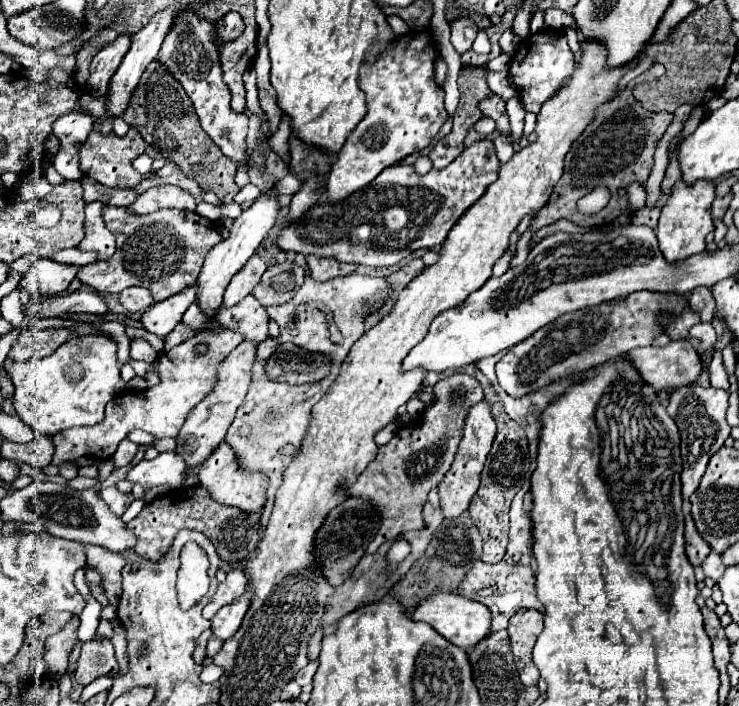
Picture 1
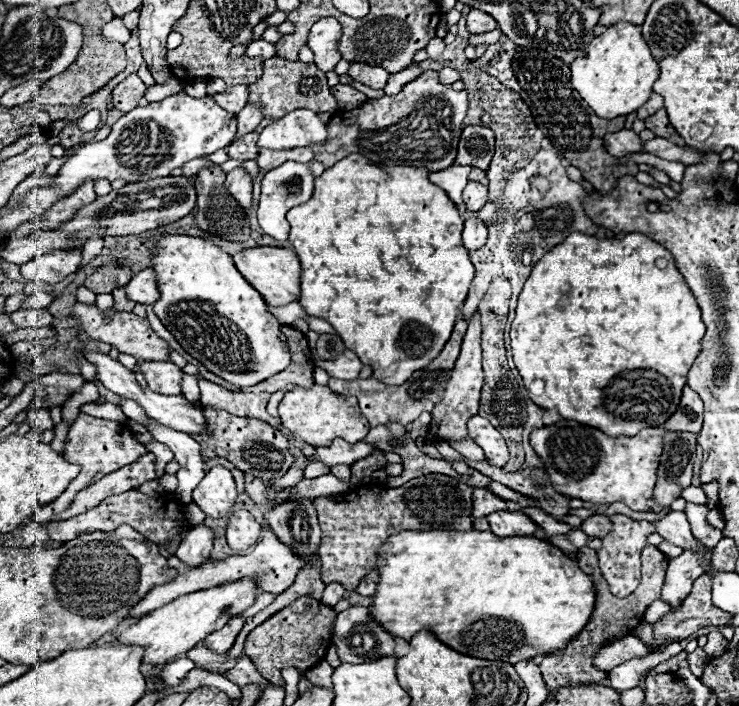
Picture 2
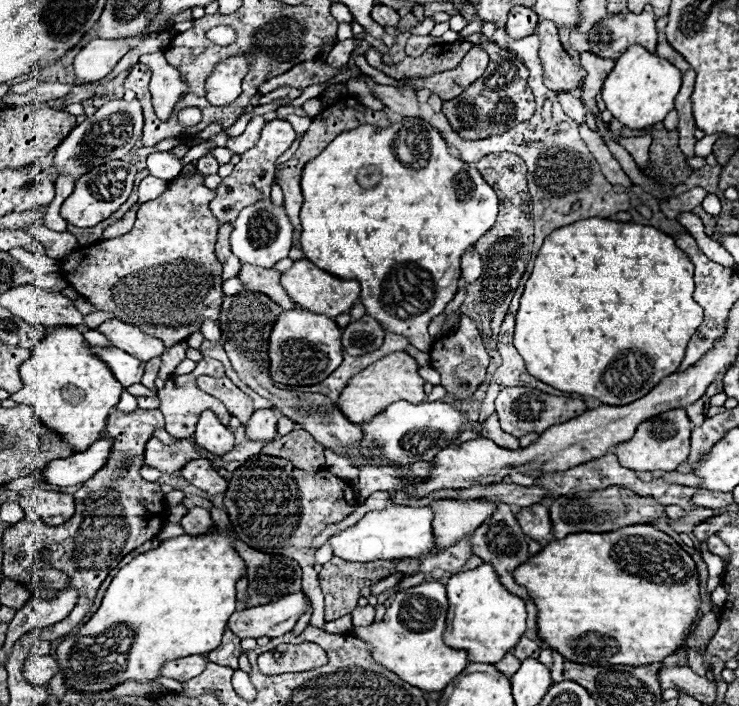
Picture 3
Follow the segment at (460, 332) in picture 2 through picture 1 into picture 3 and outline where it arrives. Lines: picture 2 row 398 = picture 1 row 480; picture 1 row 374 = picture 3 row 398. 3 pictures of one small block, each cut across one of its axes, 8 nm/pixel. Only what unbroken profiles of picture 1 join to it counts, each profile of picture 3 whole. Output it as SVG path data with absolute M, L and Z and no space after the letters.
M462 314L458 330L442 336L434 342L430 350L430 366L440 374L440 386L446 390L446 394L452 400L468 400L474 396L478 386L484 382L486 368L488 368L488 354L482 346L482 338L478 334L478 328L470 316Z

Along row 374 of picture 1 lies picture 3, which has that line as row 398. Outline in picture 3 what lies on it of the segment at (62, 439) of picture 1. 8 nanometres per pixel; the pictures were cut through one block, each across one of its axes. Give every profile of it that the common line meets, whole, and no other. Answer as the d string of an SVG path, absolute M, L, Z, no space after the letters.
M204 356L190 374L174 376L167 380L164 388L158 390L158 399L160 402L158 409L164 418L166 418L166 430L170 432L170 436L174 436L174 438L190 438L190 436L194 434L194 428L196 428L196 424L198 424L198 418L200 418L200 414L202 414L204 410L212 410L222 424L228 424L230 414L228 414L226 406L224 406L220 400L216 400L214 396L202 392L196 384L196 379L199 376L204 376L204 374L206 374L206 376L222 377L225 376L225 370L222 368L220 362L210 360L208 356Z

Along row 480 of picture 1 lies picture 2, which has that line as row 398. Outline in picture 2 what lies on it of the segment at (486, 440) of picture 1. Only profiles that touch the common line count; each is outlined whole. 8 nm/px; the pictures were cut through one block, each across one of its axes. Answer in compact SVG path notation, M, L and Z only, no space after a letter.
M474 312L472 318L468 320L468 332L464 336L462 350L460 350L460 356L456 360L456 366L452 368L450 380L444 388L444 396L432 410L430 438L428 440L438 440L438 438L460 440L460 438L468 436L466 422L470 420L470 416L478 414L478 400L480 400L482 384L484 384L484 378L482 378L482 350L480 350L480 314Z

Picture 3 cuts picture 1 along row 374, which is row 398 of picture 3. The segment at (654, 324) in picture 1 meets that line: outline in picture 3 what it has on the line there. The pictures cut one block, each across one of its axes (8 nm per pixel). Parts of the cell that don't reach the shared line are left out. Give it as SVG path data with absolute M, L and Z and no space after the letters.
M504 388L498 398L496 398L496 414L500 420L500 426L504 432L520 438L528 432L542 434L546 428L562 424L572 420L574 416L582 414L586 410L582 400L572 400L572 398L560 398L552 396L534 388Z

